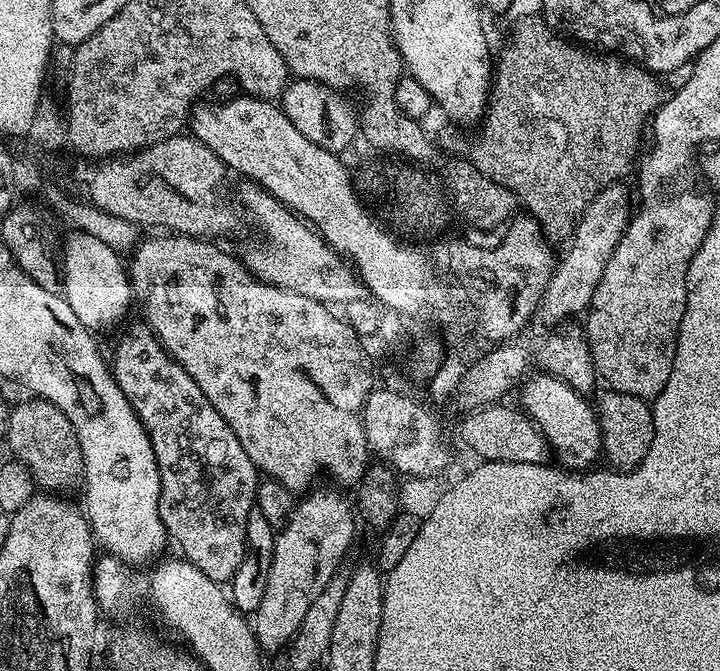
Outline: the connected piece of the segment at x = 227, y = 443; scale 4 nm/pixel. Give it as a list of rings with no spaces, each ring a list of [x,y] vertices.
[[[147,323],[132,324],[116,340],[110,367],[122,394],[136,411],[146,434],[152,443],[154,458],[160,471],[160,517],[164,531],[176,539],[183,559],[190,561],[206,578],[216,584],[227,585],[234,578],[238,566],[242,566],[246,542],[246,518],[256,502],[258,473],[250,462],[242,442],[234,438],[234,430],[214,410],[214,406],[202,394],[198,382],[182,370],[182,366],[160,344],[160,340]]]

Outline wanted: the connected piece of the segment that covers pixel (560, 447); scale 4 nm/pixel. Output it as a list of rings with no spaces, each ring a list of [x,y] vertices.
[[[539,374],[531,380],[531,378],[523,381],[522,387],[519,389],[520,400],[524,403],[523,411],[536,427],[539,428],[541,434],[548,442],[549,449],[554,450],[554,456],[558,461],[559,467],[564,470],[588,470],[593,467],[592,464],[596,459],[600,460],[601,451],[601,434],[600,434],[600,417],[597,416],[597,409],[587,404],[585,397],[579,392],[575,392],[570,386],[566,386],[566,382],[562,382],[558,378],[547,374]]]

